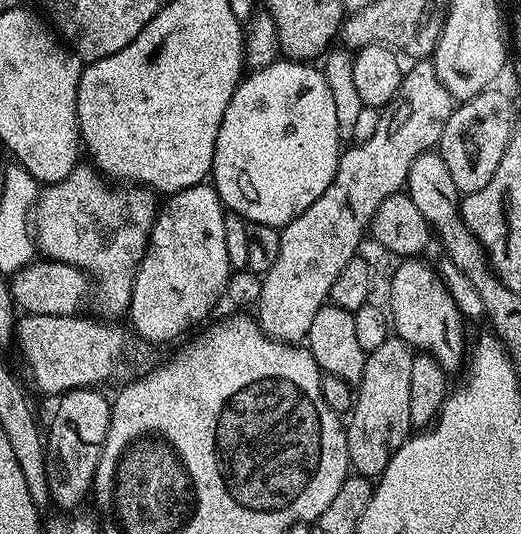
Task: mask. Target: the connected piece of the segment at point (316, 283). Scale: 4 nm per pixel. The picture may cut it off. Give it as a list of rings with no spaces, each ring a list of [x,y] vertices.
[[[417,60],[412,63],[413,67],[404,71],[401,79],[401,87],[399,92],[392,98],[387,105],[379,113],[379,128],[375,128],[375,133],[372,134],[371,140],[357,142],[349,151],[342,153],[337,159],[337,171],[331,180],[331,184],[327,188],[327,192],[323,192],[323,196],[319,196],[319,200],[315,200],[315,204],[311,204],[311,208],[307,208],[302,214],[297,214],[286,226],[281,230],[281,243],[279,244],[279,256],[275,260],[274,266],[263,275],[261,280],[261,295],[255,307],[255,317],[257,325],[268,338],[273,338],[276,342],[286,344],[301,344],[309,337],[309,329],[311,328],[311,320],[315,320],[315,312],[319,312],[321,306],[329,302],[329,293],[331,292],[331,284],[335,284],[335,280],[339,277],[339,272],[343,272],[343,268],[347,268],[350,260],[358,257],[361,246],[361,237],[366,237],[367,231],[372,227],[373,217],[379,208],[379,204],[383,204],[383,200],[387,200],[387,196],[392,194],[402,193],[406,189],[409,181],[409,169],[414,160],[426,152],[432,151],[434,147],[440,143],[443,136],[443,128],[447,124],[447,120],[453,115],[455,109],[455,100],[451,96],[451,92],[447,92],[447,88],[443,88],[443,84],[439,80],[439,76],[435,72],[432,61]]]

